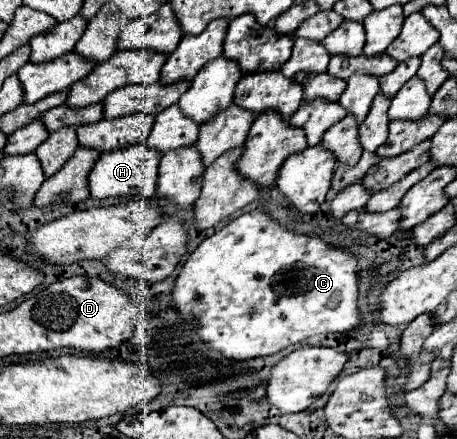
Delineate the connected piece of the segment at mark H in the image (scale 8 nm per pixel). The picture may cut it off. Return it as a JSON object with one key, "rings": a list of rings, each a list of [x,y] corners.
{"rings":[[[131,144],[123,150],[101,154],[89,174],[91,198],[121,198],[137,192],[147,192],[147,198],[151,198],[155,194],[155,176],[159,160],[161,160],[159,152],[151,152],[147,144]]]}

